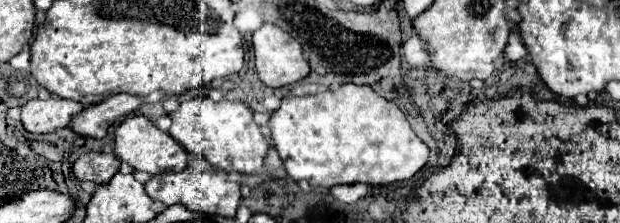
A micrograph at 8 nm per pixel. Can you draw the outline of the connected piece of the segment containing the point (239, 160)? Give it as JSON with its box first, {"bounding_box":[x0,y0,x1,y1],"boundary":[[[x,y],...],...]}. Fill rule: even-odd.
{"bounding_box":[169,97,269,173],"boundary":[[[195,97],[183,101],[175,113],[171,113],[173,125],[169,135],[181,143],[187,151],[205,157],[205,161],[223,171],[259,173],[265,165],[269,141],[261,133],[261,127],[253,121],[253,111],[245,103],[233,103],[227,99],[213,101],[209,97]]]}

